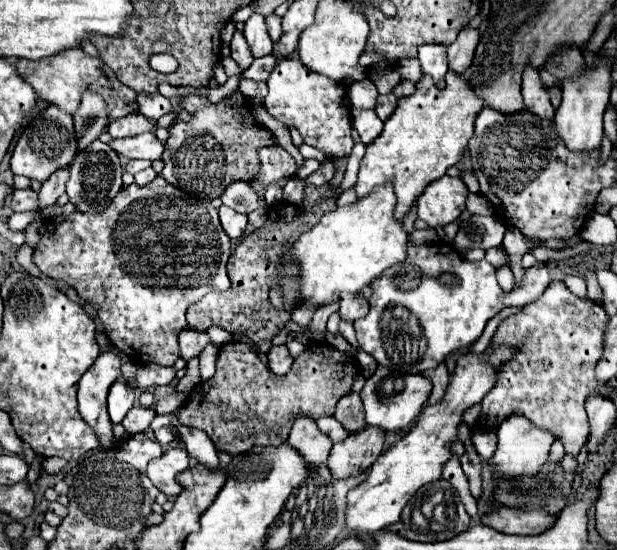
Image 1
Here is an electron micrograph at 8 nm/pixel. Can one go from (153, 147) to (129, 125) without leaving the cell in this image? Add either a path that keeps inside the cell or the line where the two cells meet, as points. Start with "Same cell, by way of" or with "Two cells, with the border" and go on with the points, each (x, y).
Two cells, with the border (112, 139), (130, 138), (138, 136), (139, 134), (144, 134), (145, 132), (154, 131)

